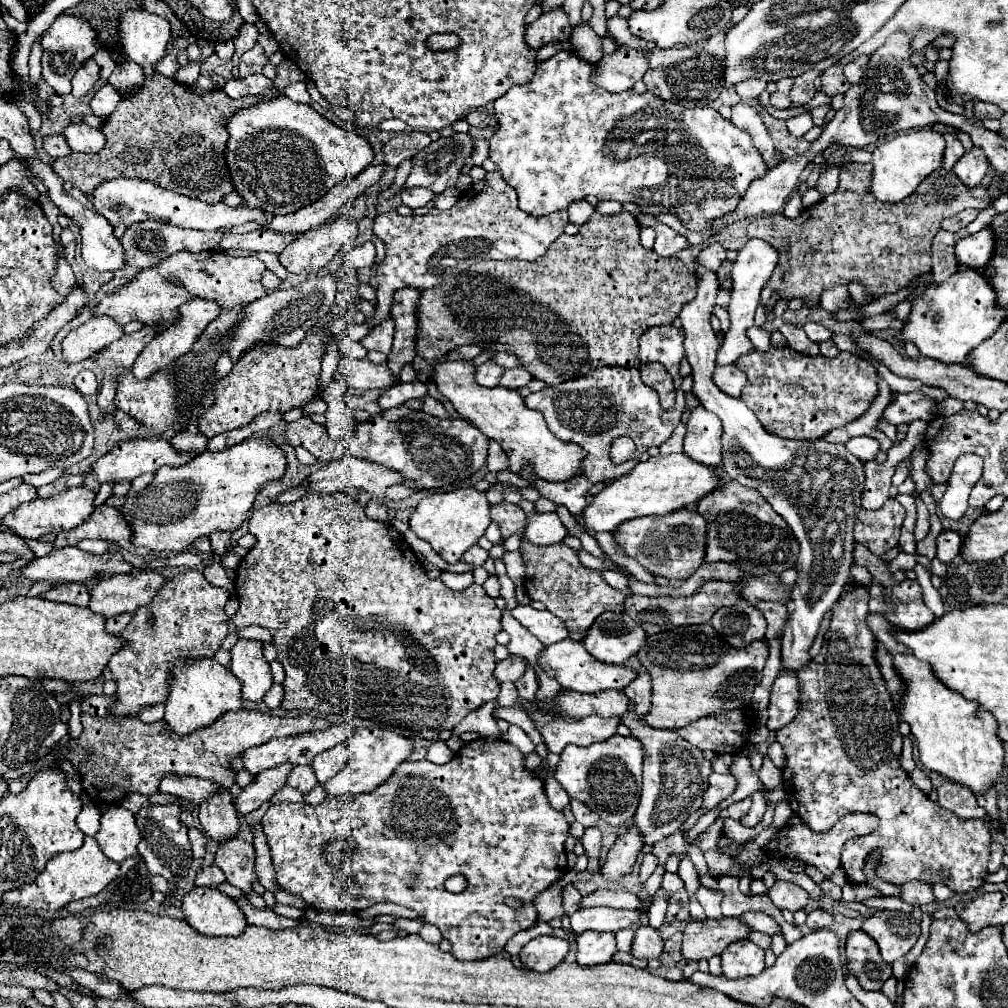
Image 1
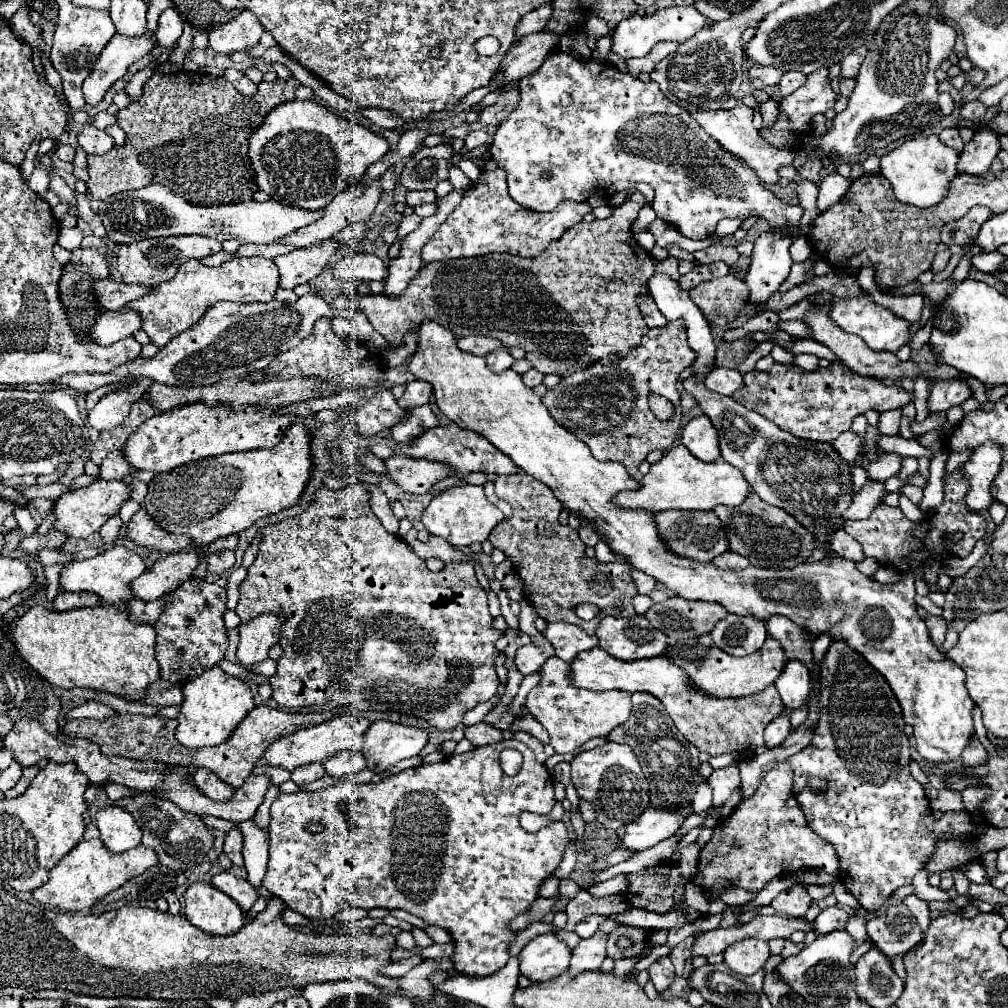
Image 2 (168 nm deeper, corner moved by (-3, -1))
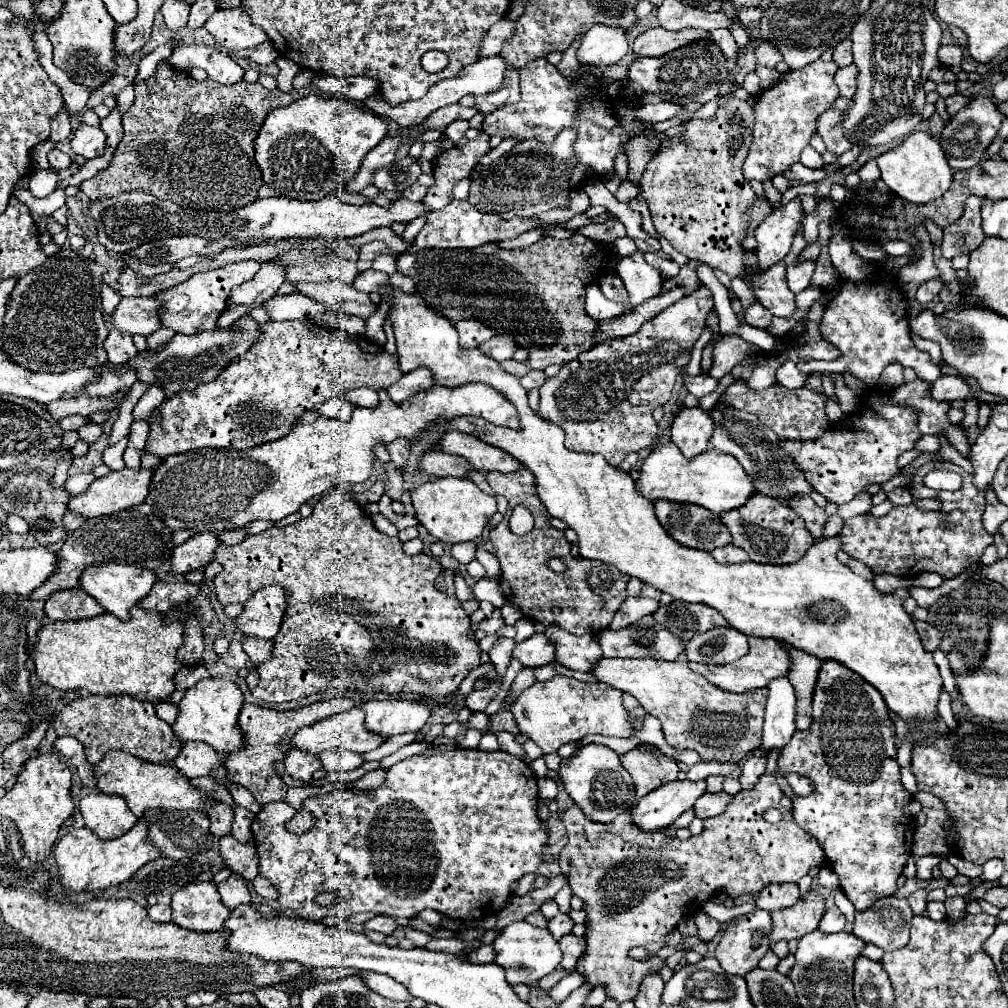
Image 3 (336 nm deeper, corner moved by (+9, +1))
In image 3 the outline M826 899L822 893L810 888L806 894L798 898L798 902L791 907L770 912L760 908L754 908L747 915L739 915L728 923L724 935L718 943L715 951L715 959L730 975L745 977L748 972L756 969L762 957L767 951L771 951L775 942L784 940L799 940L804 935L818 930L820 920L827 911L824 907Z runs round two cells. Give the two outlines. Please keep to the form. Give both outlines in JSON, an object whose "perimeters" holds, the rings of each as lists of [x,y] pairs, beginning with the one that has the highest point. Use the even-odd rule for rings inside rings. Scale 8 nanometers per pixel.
{"perimeters":[[[[810,888],[806,894],[798,898],[795,905],[771,912],[771,940],[774,943],[780,940],[790,942],[818,930],[820,920],[827,911],[824,901],[826,899],[822,893]]],[[[754,908],[747,915],[739,915],[727,924],[724,935],[715,949],[715,959],[720,962],[726,973],[744,978],[748,972],[757,968],[767,951],[771,951],[774,944],[771,940],[772,928],[770,911]]]]}

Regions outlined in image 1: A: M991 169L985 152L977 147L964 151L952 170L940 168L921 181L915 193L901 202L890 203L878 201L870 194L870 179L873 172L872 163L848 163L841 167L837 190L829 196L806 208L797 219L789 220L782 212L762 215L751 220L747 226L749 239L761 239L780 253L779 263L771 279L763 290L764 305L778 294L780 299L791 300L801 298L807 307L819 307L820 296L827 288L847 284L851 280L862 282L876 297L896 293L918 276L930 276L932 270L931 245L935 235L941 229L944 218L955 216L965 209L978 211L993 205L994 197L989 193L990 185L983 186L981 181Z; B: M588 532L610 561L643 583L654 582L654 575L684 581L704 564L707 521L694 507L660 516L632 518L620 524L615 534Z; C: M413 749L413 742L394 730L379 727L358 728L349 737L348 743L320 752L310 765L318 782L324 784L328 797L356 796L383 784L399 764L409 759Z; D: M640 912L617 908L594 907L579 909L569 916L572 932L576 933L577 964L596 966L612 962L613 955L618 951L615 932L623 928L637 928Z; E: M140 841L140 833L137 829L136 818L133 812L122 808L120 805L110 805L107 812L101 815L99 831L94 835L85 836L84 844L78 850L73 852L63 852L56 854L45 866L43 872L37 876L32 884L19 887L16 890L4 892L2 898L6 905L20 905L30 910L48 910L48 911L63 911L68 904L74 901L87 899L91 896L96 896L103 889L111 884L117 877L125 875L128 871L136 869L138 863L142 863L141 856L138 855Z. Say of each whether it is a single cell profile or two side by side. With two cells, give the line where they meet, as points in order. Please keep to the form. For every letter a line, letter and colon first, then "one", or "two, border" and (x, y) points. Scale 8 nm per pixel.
A: two, border (952, 168), (952, 171), (967, 186), (972, 187), (980, 183)
B: two, border (614, 534), (613, 538), (616, 543), (653, 575)
C: two, border (348, 743), (348, 764), (323, 783)
D: two, border (614, 933), (612, 931), (597, 932), (588, 930), (578, 935)
E: two, border (94, 837), (98, 848), (109, 859), (120, 860), (137, 855)

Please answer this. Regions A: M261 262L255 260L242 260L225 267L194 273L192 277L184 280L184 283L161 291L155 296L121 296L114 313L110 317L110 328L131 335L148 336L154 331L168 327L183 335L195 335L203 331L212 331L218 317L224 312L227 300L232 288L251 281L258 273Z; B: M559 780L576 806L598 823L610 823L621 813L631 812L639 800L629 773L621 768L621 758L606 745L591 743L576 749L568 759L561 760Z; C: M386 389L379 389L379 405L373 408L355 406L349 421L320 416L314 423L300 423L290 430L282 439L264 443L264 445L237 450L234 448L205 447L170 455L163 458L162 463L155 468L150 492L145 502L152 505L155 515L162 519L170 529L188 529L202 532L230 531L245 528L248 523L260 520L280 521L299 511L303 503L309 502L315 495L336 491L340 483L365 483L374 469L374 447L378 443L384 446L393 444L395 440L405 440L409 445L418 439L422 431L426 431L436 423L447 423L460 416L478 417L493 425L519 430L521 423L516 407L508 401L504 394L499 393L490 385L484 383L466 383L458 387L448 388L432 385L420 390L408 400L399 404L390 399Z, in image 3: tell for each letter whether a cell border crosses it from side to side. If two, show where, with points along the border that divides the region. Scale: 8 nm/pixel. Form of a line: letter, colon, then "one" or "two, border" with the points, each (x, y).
A: two, border (155, 295), (160, 307), (159, 319), (162, 327)
B: one
C: one

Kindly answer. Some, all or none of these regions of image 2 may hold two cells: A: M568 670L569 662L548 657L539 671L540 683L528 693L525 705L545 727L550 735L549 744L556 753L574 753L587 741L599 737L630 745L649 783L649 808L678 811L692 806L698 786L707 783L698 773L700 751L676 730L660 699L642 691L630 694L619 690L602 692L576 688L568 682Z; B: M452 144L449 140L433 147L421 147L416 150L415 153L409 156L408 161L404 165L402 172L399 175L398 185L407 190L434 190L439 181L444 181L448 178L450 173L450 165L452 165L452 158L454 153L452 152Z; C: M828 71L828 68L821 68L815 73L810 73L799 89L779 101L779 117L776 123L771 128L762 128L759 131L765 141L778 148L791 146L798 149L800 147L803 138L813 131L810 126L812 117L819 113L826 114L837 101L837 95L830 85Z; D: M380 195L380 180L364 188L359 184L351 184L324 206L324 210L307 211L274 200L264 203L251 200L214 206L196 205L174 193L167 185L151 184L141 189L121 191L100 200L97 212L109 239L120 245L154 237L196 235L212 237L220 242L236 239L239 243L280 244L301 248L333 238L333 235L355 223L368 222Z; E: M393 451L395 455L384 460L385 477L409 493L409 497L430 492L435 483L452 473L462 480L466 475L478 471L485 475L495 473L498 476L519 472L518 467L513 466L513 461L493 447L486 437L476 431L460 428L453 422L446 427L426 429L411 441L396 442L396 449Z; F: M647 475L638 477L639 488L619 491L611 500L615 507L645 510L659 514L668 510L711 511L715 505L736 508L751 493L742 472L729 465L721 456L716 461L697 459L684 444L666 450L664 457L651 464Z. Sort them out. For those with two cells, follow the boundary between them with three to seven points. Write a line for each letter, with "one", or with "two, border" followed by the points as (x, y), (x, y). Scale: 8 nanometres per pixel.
A: two, border (631, 694), (631, 710), (629, 715), (607, 736)
B: one
C: one
D: two, border (323, 210), (318, 218), (291, 233), (278, 237), (274, 241), (275, 243)
E: two, border (395, 454), (411, 458), (436, 460), (452, 472)
F: one

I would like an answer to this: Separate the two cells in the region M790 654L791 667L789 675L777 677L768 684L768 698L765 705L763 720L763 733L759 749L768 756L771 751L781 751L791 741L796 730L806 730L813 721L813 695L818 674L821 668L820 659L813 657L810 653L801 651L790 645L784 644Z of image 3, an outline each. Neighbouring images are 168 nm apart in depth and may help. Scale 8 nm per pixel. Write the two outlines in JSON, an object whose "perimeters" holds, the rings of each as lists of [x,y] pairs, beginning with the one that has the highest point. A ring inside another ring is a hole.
{"perimeters":[[[[784,644],[790,654],[791,667],[788,680],[796,695],[795,724],[796,730],[806,730],[813,721],[813,695],[821,668],[820,659],[810,653]]],[[[777,677],[767,686],[763,733],[759,749],[768,756],[771,751],[781,751],[796,732],[796,695],[788,677]]]]}

